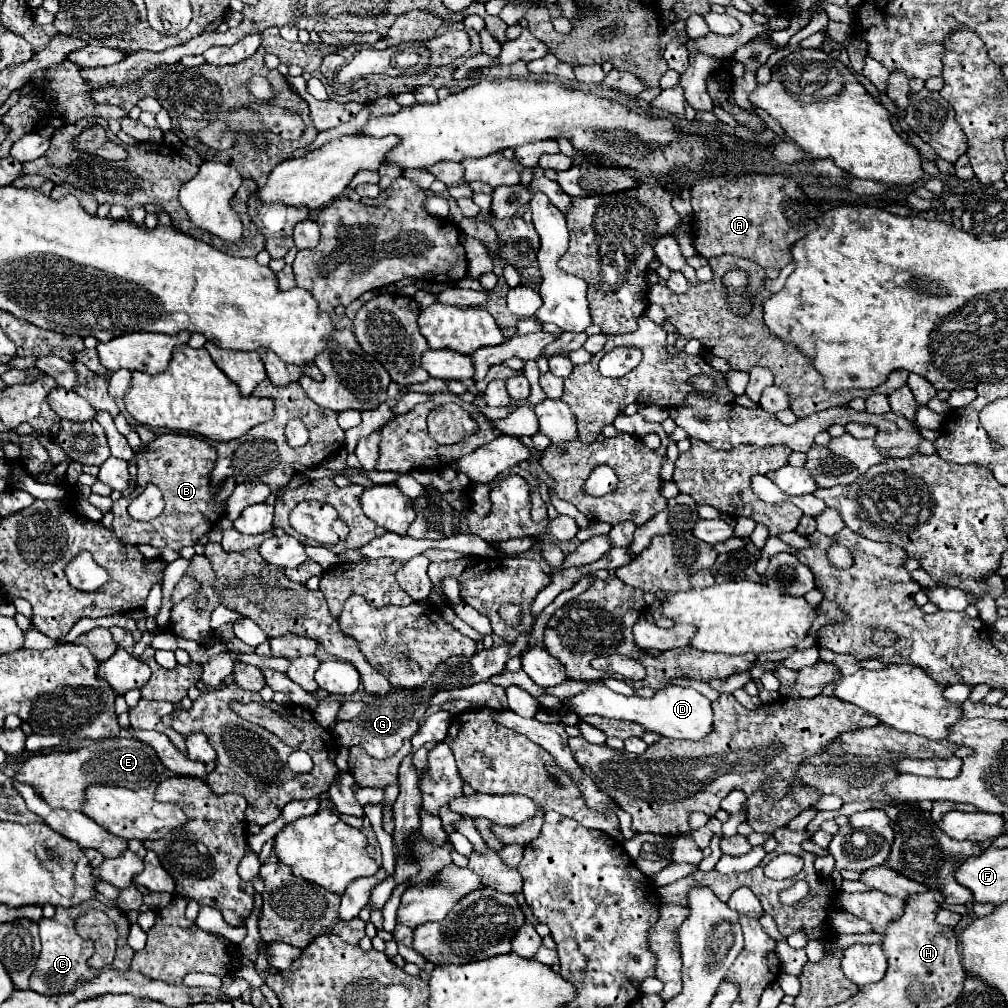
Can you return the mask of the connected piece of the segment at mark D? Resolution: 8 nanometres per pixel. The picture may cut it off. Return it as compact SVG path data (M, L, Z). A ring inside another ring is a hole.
M587 682L585 690L573 696L571 710L579 716L597 714L613 720L627 720L641 724L649 732L657 732L667 738L687 738L687 740L701 740L711 732L713 726L713 710L711 702L693 688L681 686L665 686L655 692L653 698L639 698L639 696L621 696L611 692L607 686L597 682Z

